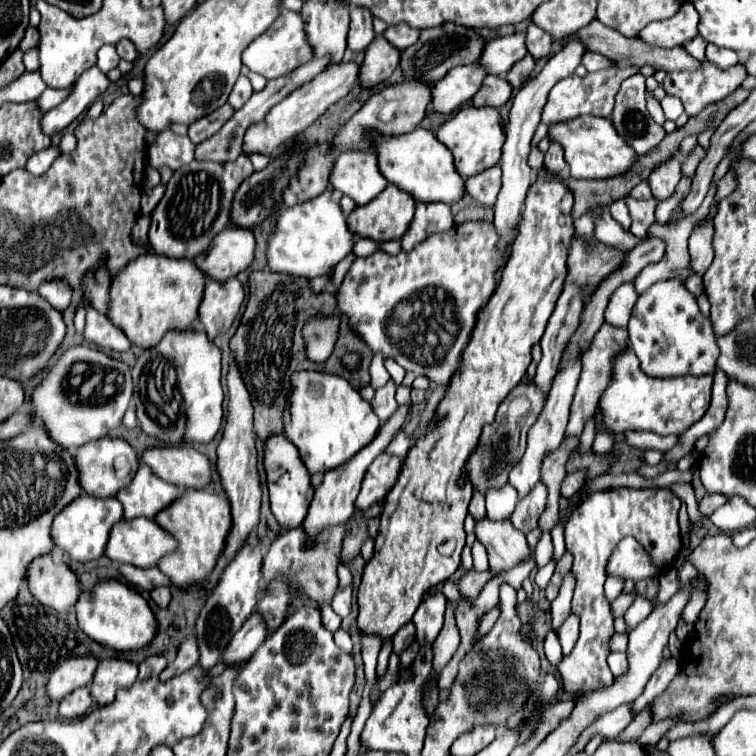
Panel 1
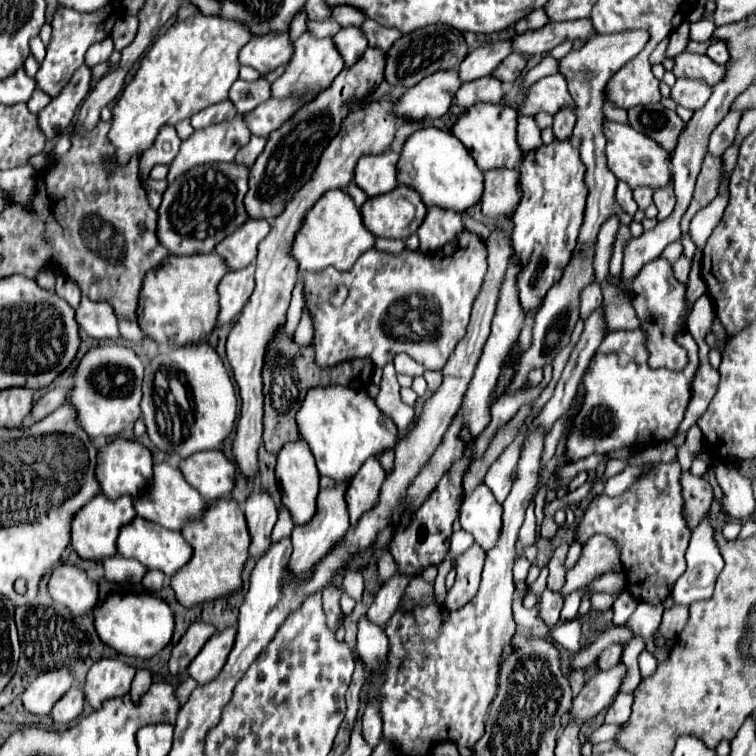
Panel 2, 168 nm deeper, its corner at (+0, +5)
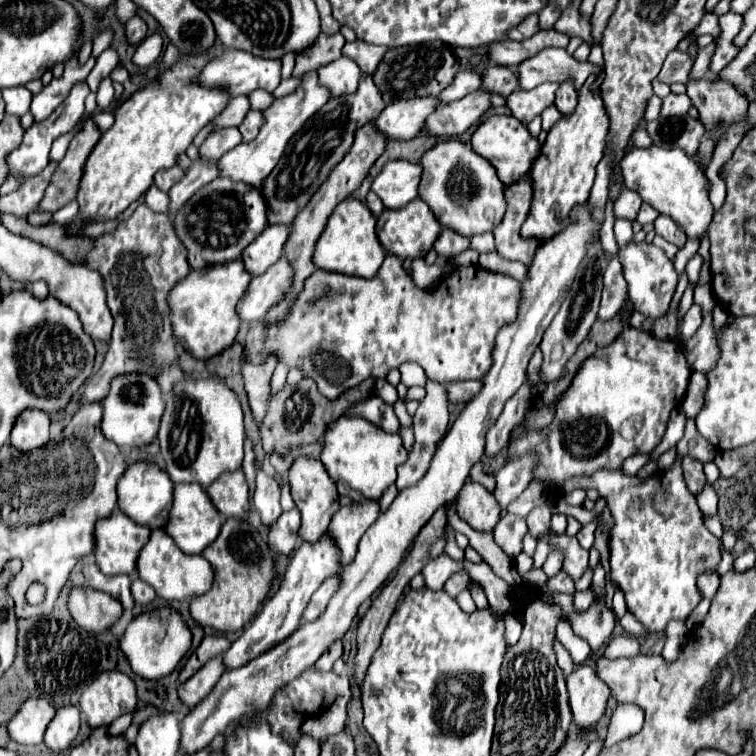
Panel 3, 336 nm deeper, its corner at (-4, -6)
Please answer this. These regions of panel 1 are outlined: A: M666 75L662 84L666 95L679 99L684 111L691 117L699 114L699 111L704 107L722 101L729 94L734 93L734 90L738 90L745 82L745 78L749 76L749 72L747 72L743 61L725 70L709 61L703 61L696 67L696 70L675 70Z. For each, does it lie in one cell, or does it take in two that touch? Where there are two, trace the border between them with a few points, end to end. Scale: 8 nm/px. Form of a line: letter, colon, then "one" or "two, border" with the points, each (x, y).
A: one

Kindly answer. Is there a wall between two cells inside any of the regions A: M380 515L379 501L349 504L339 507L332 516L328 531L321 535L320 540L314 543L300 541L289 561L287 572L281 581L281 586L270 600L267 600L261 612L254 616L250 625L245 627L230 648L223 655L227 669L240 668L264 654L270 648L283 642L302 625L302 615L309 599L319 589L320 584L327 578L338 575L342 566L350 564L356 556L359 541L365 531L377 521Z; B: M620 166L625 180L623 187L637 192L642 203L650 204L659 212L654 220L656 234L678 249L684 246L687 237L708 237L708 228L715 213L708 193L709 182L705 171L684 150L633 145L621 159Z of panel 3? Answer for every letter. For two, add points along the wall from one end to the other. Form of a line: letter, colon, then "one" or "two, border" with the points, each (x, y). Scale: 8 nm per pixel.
A: two, border (328, 531), (339, 549), (339, 563), (341, 566)
B: two, border (659, 215), (661, 213), (668, 215), (687, 236)

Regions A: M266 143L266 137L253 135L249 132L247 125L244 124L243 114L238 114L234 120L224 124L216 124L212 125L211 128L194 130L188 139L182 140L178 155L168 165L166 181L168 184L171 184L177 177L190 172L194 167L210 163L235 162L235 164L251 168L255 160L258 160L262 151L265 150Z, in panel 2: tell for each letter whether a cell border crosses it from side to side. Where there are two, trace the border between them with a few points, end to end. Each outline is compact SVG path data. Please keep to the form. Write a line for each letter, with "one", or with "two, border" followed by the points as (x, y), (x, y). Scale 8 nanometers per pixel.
A: two, border (251, 134), (248, 141), (235, 154), (234, 161)

